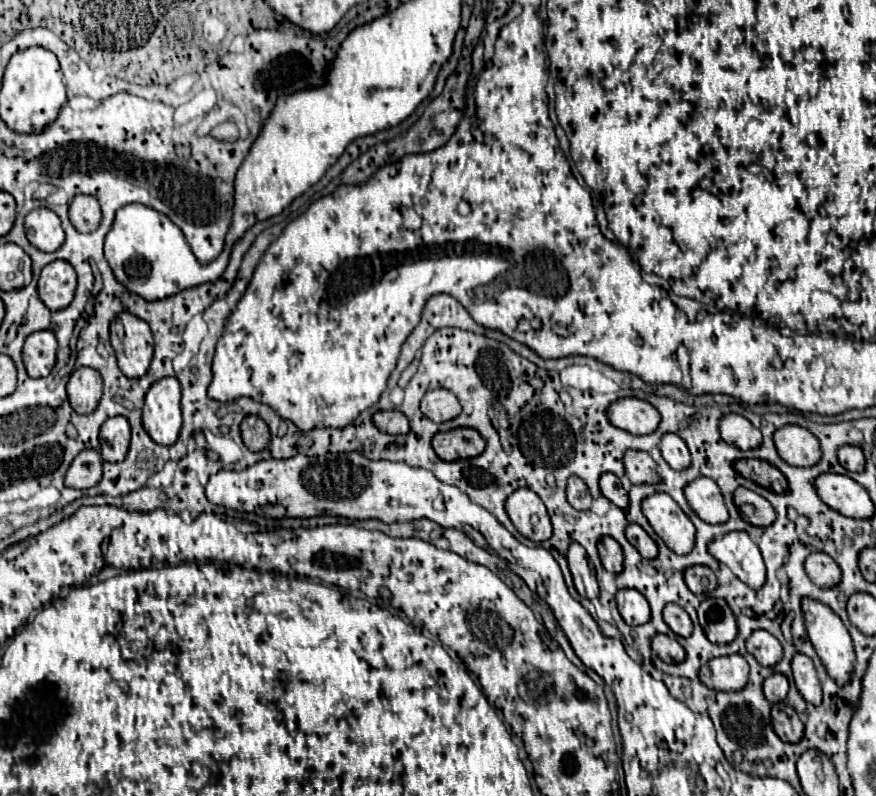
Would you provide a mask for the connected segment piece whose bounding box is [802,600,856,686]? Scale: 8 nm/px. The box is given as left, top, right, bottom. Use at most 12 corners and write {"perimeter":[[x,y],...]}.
{"perimeter":[[802,600],[808,636],[828,676],[846,686],[854,644],[826,604]]}

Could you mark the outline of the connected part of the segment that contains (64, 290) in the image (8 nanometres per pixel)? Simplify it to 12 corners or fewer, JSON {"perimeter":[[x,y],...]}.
{"perimeter":[[66,260],[44,266],[38,294],[50,310],[74,298],[76,272]]}

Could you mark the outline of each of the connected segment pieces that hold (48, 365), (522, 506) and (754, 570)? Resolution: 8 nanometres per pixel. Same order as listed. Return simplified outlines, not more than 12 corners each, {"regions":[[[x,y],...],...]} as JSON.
{"regions":[[[40,330],[26,338],[22,360],[30,378],[48,376],[56,336]],[[520,488],[506,500],[506,512],[524,538],[552,536],[546,506]],[[746,532],[708,550],[752,590],[764,586],[762,554]]]}

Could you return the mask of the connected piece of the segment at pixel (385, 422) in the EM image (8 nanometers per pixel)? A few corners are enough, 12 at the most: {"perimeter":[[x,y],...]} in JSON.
{"perimeter":[[400,410],[376,412],[374,424],[388,434],[408,434],[410,422]]}

